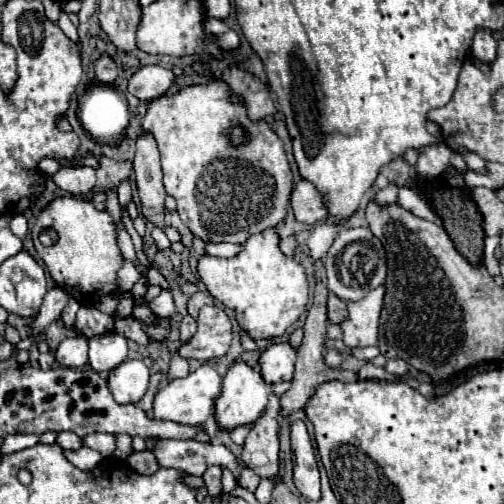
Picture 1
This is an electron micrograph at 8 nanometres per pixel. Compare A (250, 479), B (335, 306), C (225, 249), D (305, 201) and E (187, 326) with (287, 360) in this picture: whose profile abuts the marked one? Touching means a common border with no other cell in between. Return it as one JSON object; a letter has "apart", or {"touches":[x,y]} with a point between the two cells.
{"A":"apart","B":"apart","C":"apart","D":"apart","E":"apart"}

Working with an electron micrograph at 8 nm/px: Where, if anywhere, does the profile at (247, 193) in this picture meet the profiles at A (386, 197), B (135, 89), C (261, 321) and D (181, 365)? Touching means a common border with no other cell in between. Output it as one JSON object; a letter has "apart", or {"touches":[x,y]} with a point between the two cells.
{"A":"apart","B":{"touches":[159,96]},"C":{"touches":[257,232]},"D":"apart"}

